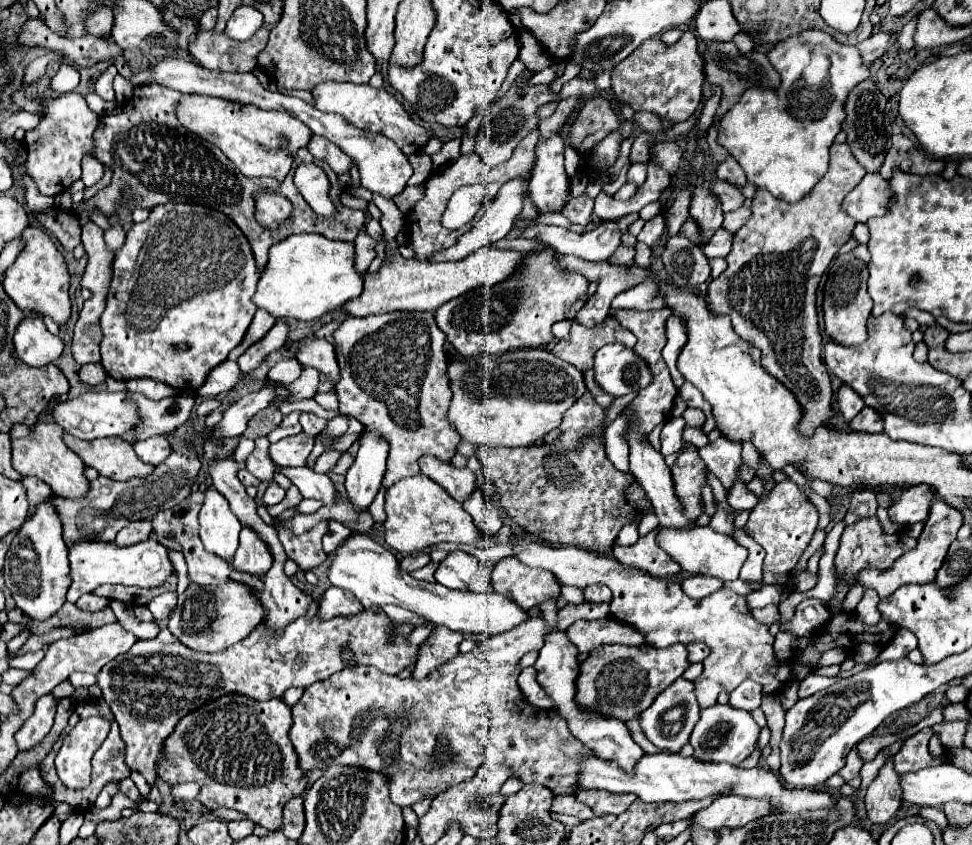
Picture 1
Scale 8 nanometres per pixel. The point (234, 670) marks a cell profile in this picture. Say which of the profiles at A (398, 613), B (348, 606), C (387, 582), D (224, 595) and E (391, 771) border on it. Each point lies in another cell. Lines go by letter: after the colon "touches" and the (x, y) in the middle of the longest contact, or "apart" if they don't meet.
A: touches (394, 620)
B: touches (333, 616)
C: touches (372, 606)
D: touches (214, 651)
E: touches (348, 667)

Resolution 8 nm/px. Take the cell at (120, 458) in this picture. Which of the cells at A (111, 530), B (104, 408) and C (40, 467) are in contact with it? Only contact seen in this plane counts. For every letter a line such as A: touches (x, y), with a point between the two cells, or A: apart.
A: touches (130, 479)
B: touches (93, 438)
C: touches (72, 450)

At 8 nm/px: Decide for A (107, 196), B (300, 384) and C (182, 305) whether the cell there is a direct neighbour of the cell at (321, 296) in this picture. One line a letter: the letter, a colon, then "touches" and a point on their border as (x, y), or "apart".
A: touches (300, 233)
B: apart
C: touches (255, 289)

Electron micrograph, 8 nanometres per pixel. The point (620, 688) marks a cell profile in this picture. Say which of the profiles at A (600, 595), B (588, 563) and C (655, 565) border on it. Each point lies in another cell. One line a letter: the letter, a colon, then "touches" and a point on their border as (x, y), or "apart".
A: apart
B: touches (665, 646)
C: apart

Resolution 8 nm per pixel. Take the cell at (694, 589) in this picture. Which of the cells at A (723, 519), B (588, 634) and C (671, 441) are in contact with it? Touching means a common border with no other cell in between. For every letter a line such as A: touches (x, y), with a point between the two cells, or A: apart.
A: apart
B: apart
C: apart

